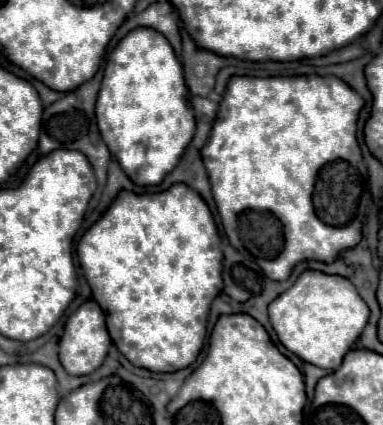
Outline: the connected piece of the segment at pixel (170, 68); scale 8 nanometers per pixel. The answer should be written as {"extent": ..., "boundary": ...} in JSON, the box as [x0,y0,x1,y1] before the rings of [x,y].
{"extent":[97,27,195,185],"boundary":[[[139,27],[127,33],[111,51],[97,97],[97,125],[111,155],[117,159],[127,177],[137,185],[159,185],[167,173],[177,165],[185,147],[195,133],[195,115],[191,109],[191,95],[183,79],[183,67],[169,45],[169,41],[155,29]]]}

